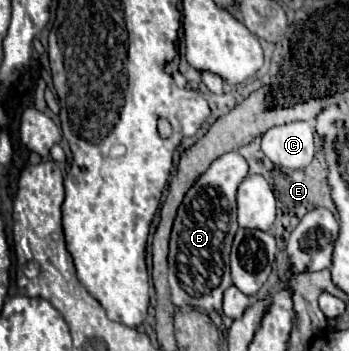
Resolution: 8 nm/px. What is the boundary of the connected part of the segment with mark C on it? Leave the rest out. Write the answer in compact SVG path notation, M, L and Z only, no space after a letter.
M308 122L274 126L262 134L262 152L280 168L304 168L316 154L314 126Z

